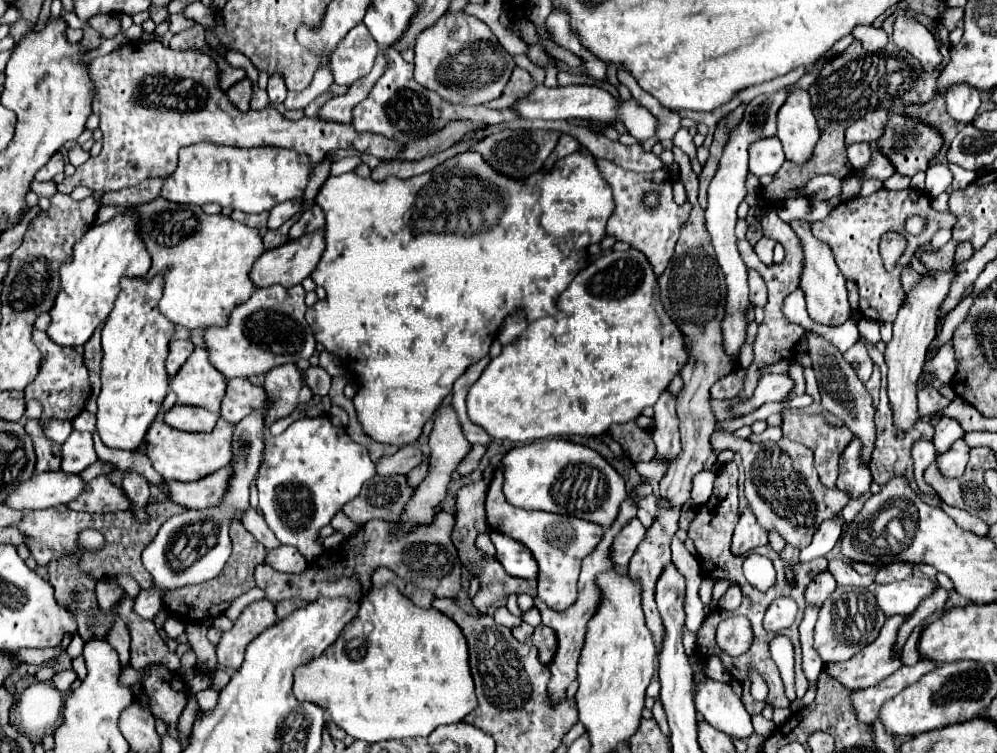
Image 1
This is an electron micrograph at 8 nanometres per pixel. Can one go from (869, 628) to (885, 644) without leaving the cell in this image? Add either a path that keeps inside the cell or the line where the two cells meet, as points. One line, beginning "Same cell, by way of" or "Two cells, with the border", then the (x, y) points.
Two cells, with the border (824, 665), (850, 660), (855, 654), (861, 652), (867, 644), (877, 639), (881, 628), (883, 628), (887, 621), (887, 617)

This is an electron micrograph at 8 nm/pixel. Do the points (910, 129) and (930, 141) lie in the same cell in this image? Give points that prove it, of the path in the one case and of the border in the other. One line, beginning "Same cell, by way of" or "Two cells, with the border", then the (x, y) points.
Same cell, by way of (927, 132)

